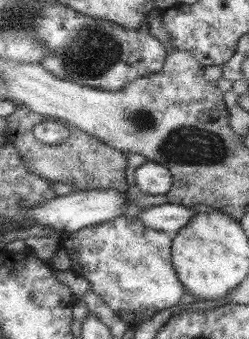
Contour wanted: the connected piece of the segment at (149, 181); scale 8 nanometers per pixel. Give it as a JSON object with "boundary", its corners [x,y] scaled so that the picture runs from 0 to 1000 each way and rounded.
{"boundary":[[[594,475],[546,499],[542,543],[578,575],[667,575],[695,540],[675,493]]]}

